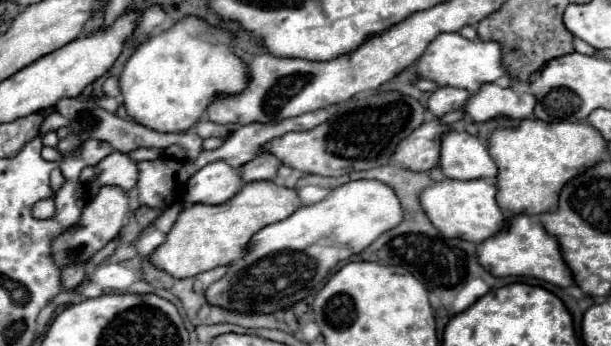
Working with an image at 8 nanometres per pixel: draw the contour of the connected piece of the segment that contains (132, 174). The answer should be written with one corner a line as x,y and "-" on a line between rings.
111,152
109,156
105,156
101,164
97,164
97,172
97,178
89,186
91,194
97,194
97,188
101,188
101,184
113,184
129,190
137,184
139,176
137,162
123,152

